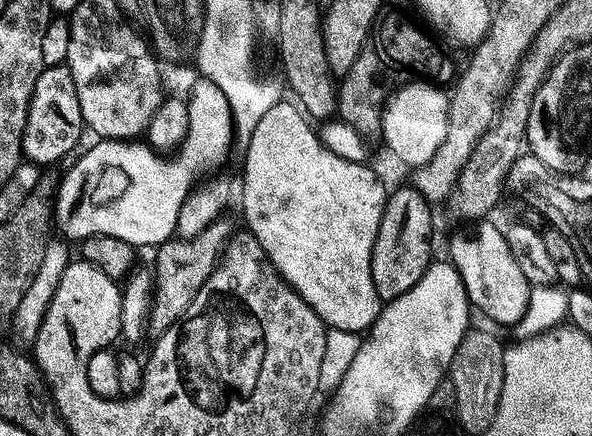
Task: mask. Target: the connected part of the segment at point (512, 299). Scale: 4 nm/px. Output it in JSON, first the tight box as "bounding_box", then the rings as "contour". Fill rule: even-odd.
{"bounding_box":[449,220,531,327],"contour":[[[486,220],[481,223],[459,228],[449,244],[449,260],[460,272],[470,303],[481,310],[491,321],[501,325],[516,327],[529,307],[531,287],[513,258],[513,253],[505,242],[504,231]]]}

